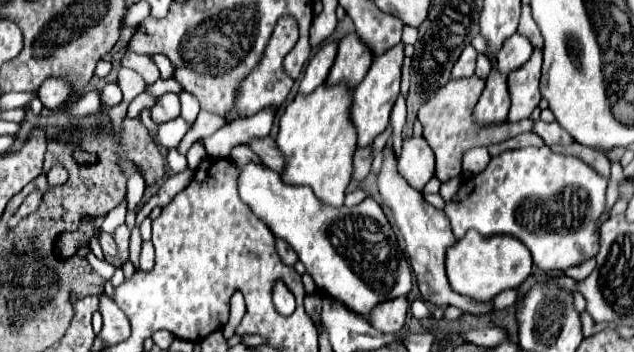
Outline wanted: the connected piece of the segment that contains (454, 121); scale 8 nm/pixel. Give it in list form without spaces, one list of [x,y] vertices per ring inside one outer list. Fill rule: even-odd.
[[[472,75],[468,79],[452,79],[432,99],[428,99],[418,111],[418,121],[422,123],[422,129],[424,129],[422,137],[428,141],[430,149],[434,151],[434,157],[436,157],[436,179],[440,179],[442,183],[446,183],[448,179],[460,175],[462,155],[468,149],[502,143],[502,141],[506,141],[510,137],[516,137],[520,133],[532,129],[532,119],[522,119],[518,123],[504,121],[502,125],[490,125],[486,129],[482,129],[480,125],[474,125],[472,107],[476,105],[482,89],[484,89],[484,81],[478,79],[476,75]]]

